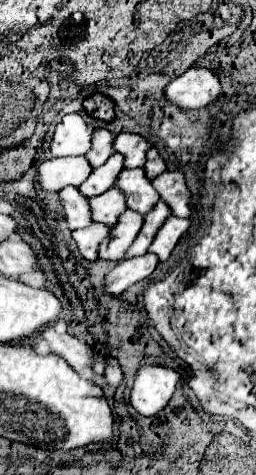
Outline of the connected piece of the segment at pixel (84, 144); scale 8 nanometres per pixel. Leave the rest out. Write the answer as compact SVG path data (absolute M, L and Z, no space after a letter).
M66 114L60 124L56 126L56 132L52 136L52 156L82 156L92 148L92 128L84 122L82 114Z

